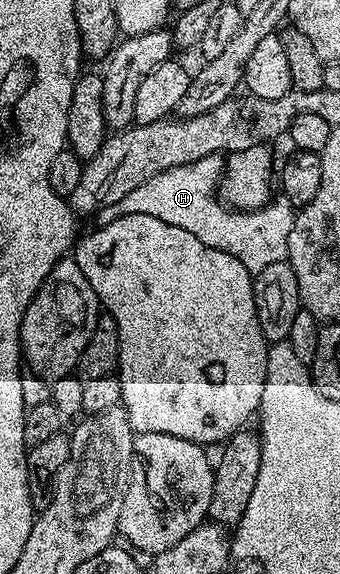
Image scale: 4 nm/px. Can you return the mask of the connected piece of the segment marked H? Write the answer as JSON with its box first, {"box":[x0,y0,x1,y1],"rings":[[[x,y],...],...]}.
{"box":[95,155,296,274],"rings":[[[221,155],[204,156],[198,162],[174,166],[154,174],[130,190],[126,198],[97,212],[95,223],[109,224],[114,222],[114,218],[126,214],[150,214],[150,218],[170,222],[170,226],[178,226],[194,234],[198,242],[238,258],[238,262],[242,262],[242,266],[246,266],[246,270],[253,274],[266,270],[266,266],[274,266],[274,262],[287,260],[290,230],[296,221],[291,202],[276,198],[255,210],[229,208],[218,199],[218,185],[225,163]]]}

